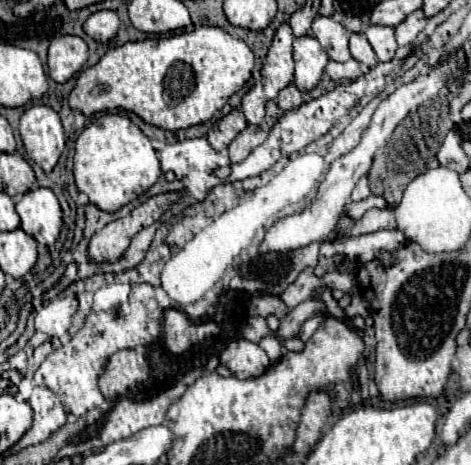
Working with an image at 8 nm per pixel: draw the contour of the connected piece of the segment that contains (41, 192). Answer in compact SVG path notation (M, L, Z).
M31 188L15 204L21 228L39 242L39 250L49 250L59 238L63 212L57 196L49 188Z

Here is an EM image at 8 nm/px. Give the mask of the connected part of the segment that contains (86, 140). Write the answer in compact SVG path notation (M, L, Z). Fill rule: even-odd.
M103 114L79 134L73 174L77 190L85 192L91 204L105 212L117 212L157 182L161 166L151 140L127 116Z

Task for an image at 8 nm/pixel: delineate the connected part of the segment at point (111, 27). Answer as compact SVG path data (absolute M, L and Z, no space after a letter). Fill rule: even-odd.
M99 10L87 18L83 30L97 42L109 42L119 28L119 16L113 10Z

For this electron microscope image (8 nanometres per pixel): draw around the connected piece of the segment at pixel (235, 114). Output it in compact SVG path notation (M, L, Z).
M231 110L225 118L221 118L208 131L206 137L215 150L227 150L231 140L243 132L247 126L245 116L241 110Z

